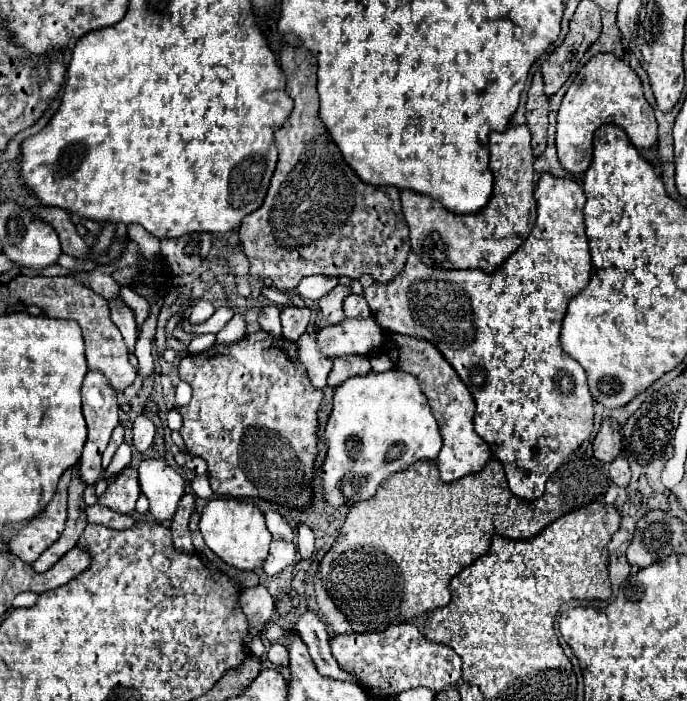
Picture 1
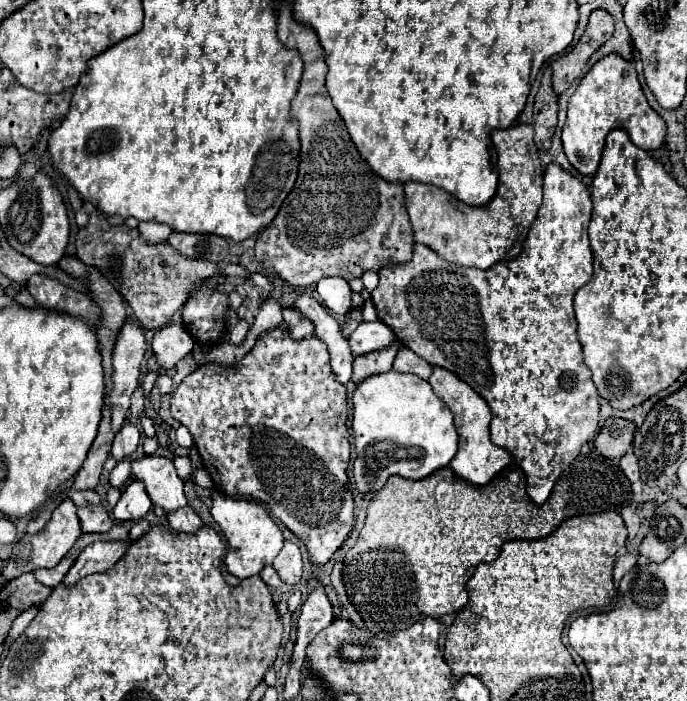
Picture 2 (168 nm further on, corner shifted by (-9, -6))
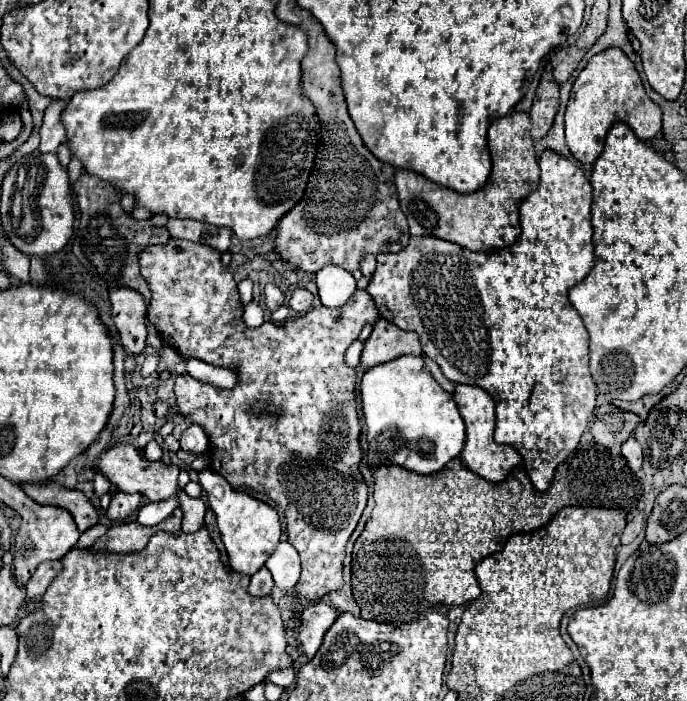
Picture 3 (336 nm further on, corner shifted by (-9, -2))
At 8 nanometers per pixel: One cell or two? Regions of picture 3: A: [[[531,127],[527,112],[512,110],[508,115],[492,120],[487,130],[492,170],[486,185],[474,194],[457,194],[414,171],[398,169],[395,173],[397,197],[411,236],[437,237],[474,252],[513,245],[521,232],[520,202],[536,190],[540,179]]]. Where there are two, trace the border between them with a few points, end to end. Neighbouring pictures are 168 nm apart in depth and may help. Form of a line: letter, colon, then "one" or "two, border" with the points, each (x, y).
A: one

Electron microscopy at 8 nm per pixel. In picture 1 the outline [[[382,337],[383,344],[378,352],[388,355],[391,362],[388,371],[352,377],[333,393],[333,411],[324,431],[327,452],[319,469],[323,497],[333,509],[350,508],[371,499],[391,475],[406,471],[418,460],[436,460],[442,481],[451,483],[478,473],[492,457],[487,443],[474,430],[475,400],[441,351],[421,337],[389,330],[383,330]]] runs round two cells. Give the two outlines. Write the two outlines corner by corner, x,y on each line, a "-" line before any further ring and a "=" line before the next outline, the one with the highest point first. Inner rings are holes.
383,330
382,337
383,344
378,352
388,355
392,368
404,371
417,379
419,388
427,398
433,416
437,420
442,446
436,463
442,481
451,483
460,477
481,471
492,457
492,453
487,443
475,433
473,426
475,400
459,378
459,374
443,357
441,351
421,337
402,335
389,330
=
390,367
383,373
370,372
352,377
339,385
333,393
333,411
325,425
324,440
327,445
323,466
319,469
322,494
333,509
351,507
371,499
378,487
397,472
406,471
418,460
437,460
441,452
442,437
438,423
427,398
415,377

